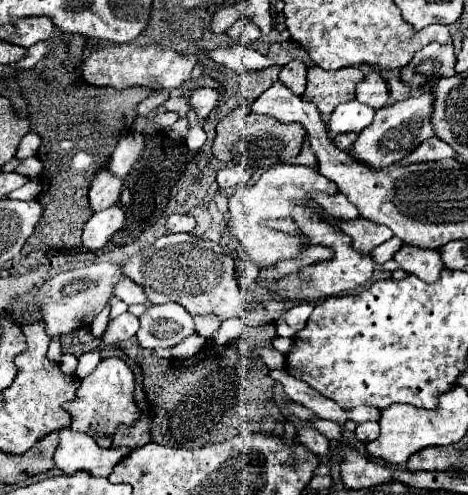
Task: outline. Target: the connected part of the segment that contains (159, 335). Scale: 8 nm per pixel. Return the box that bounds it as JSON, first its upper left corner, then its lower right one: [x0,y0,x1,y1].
[136,303,194,349]

